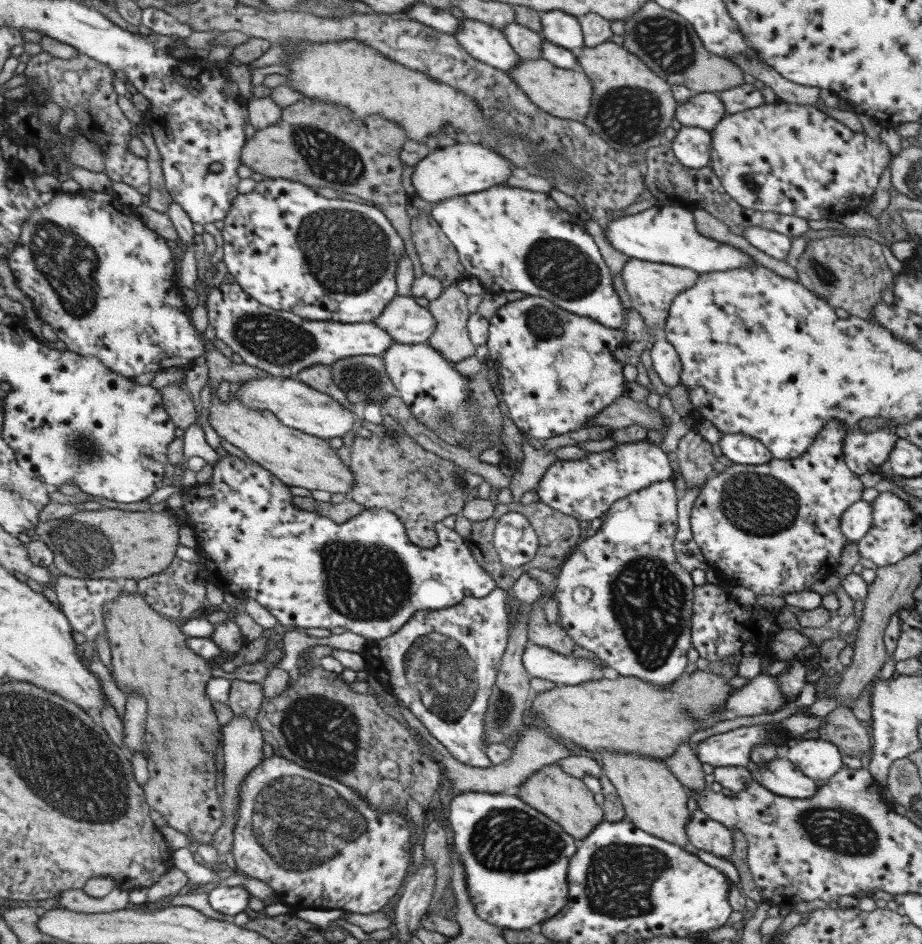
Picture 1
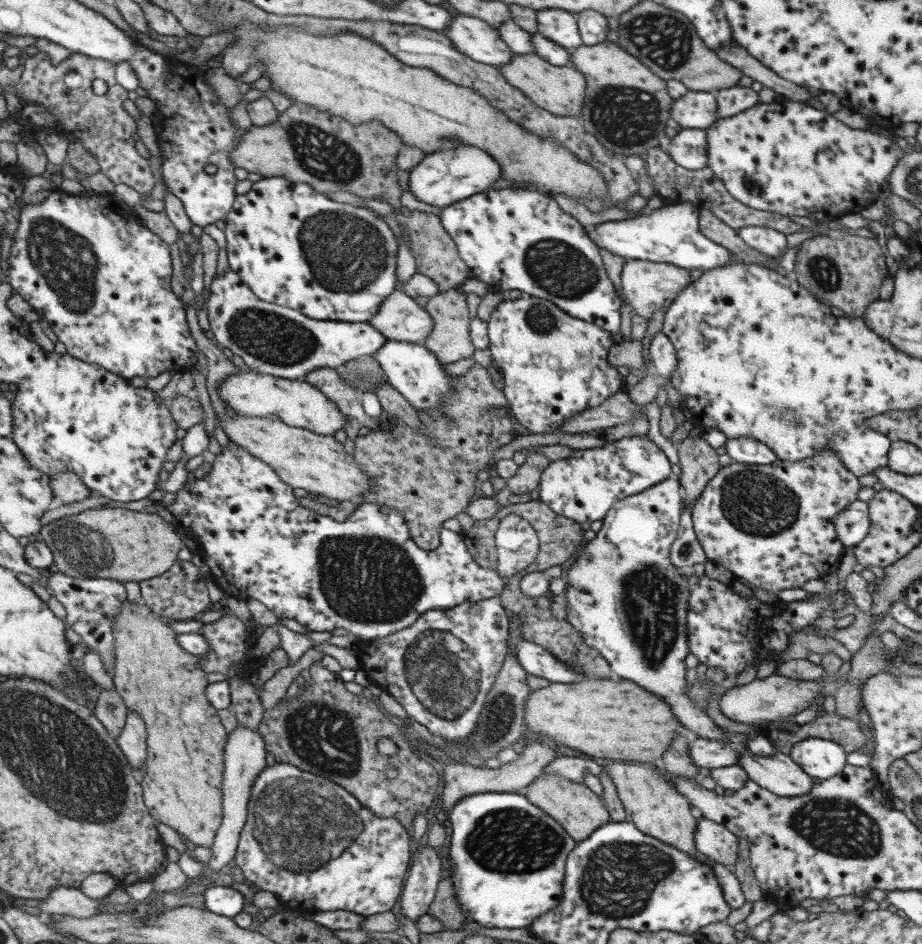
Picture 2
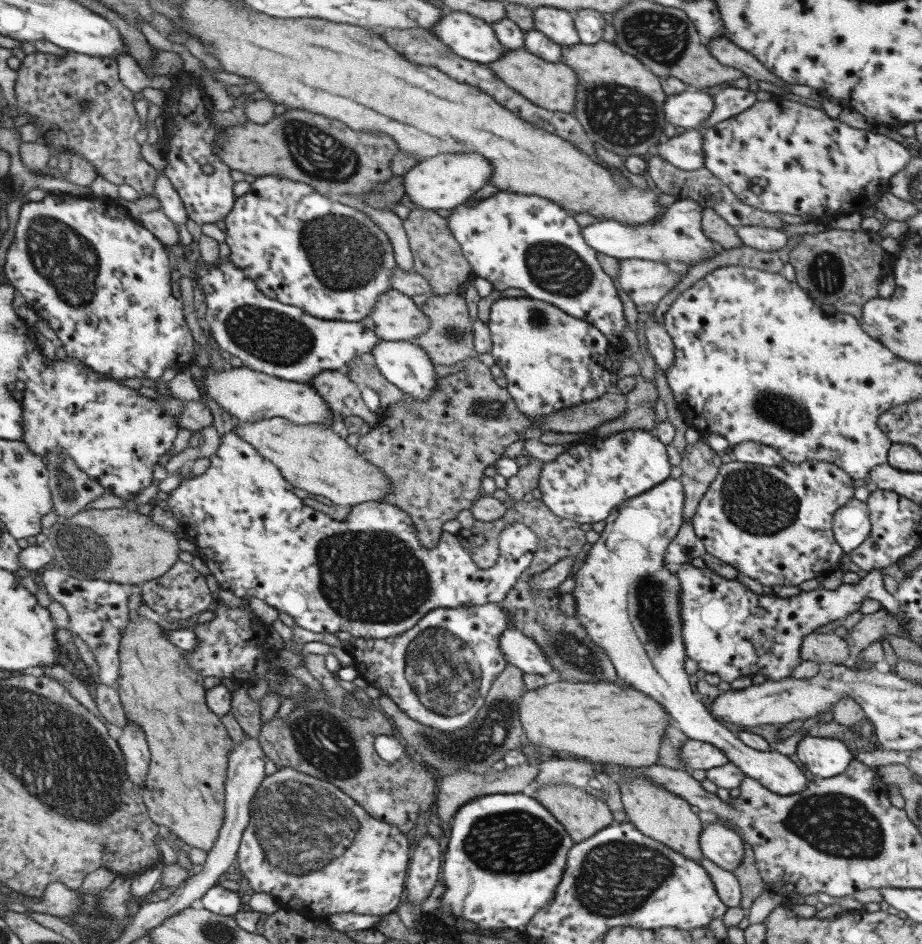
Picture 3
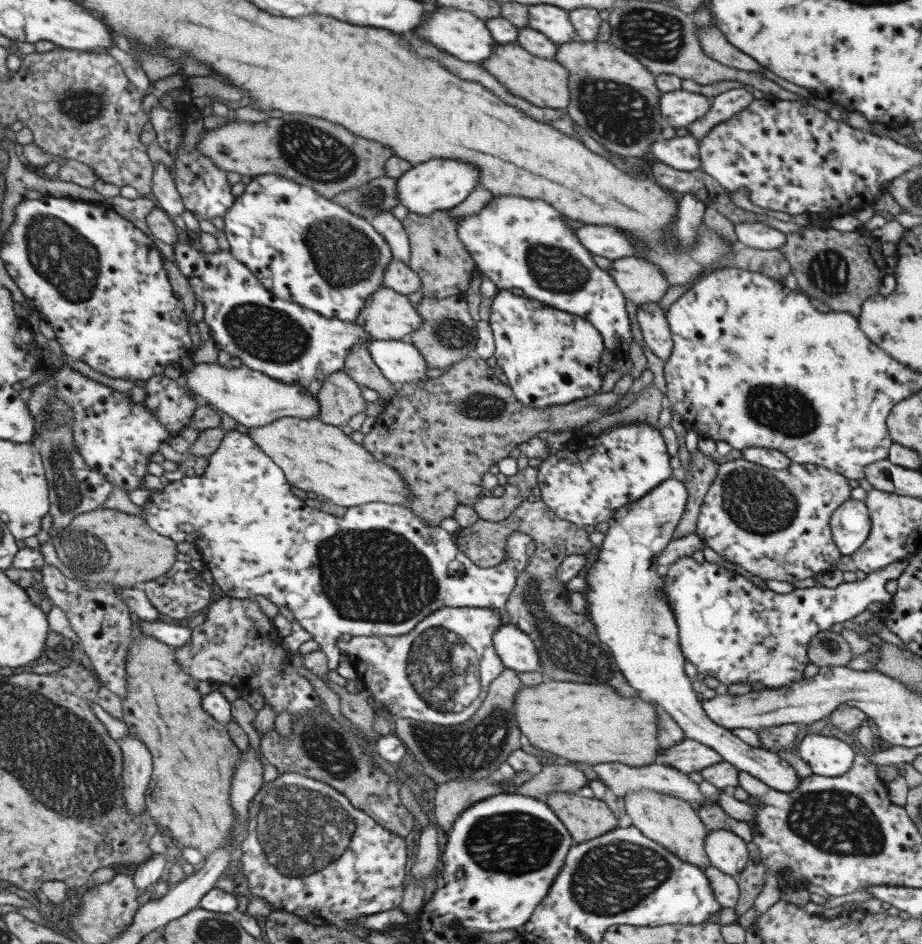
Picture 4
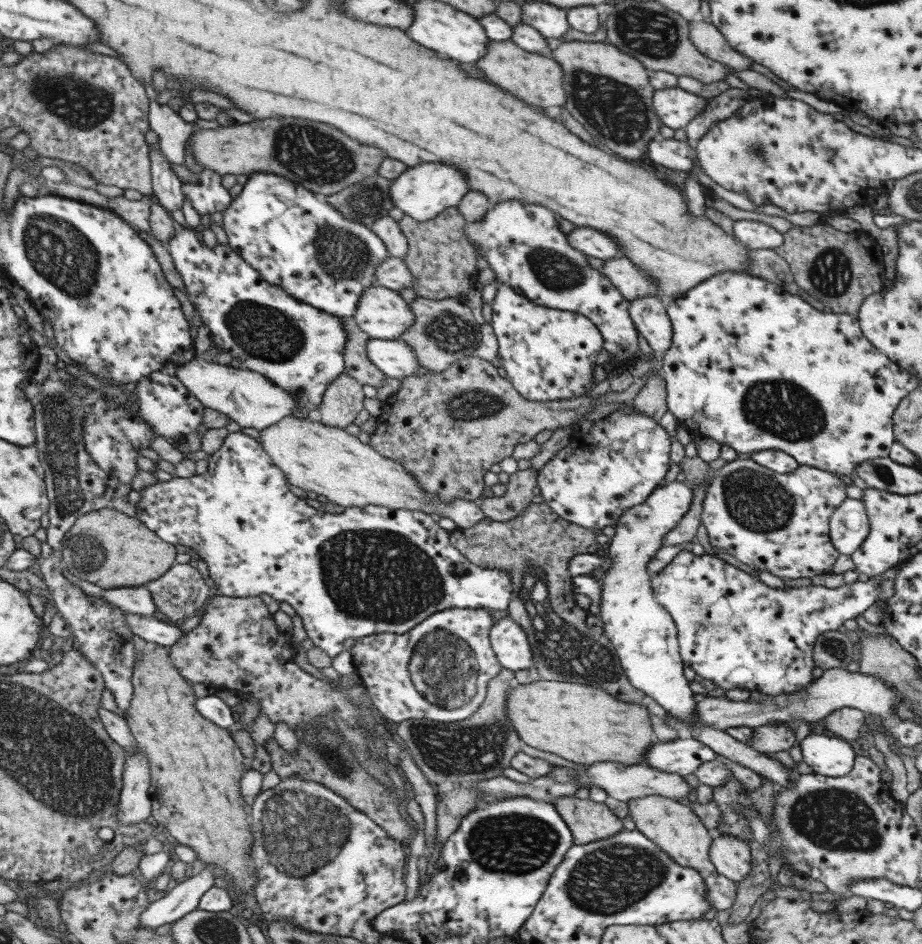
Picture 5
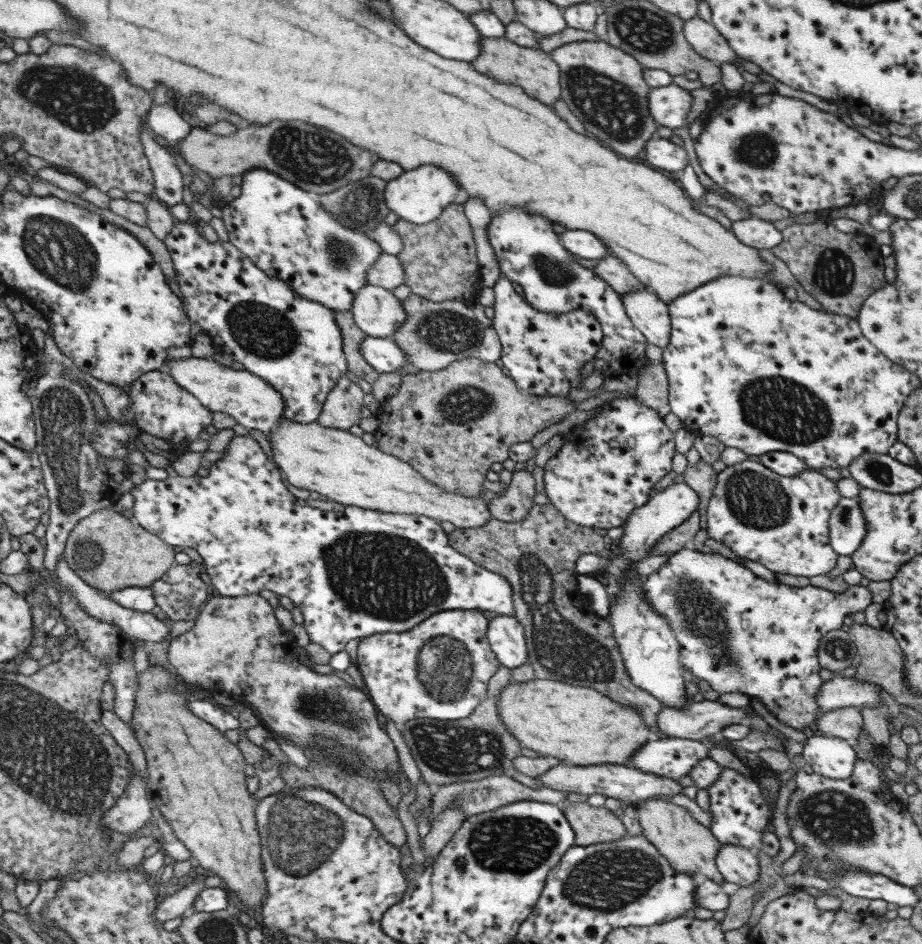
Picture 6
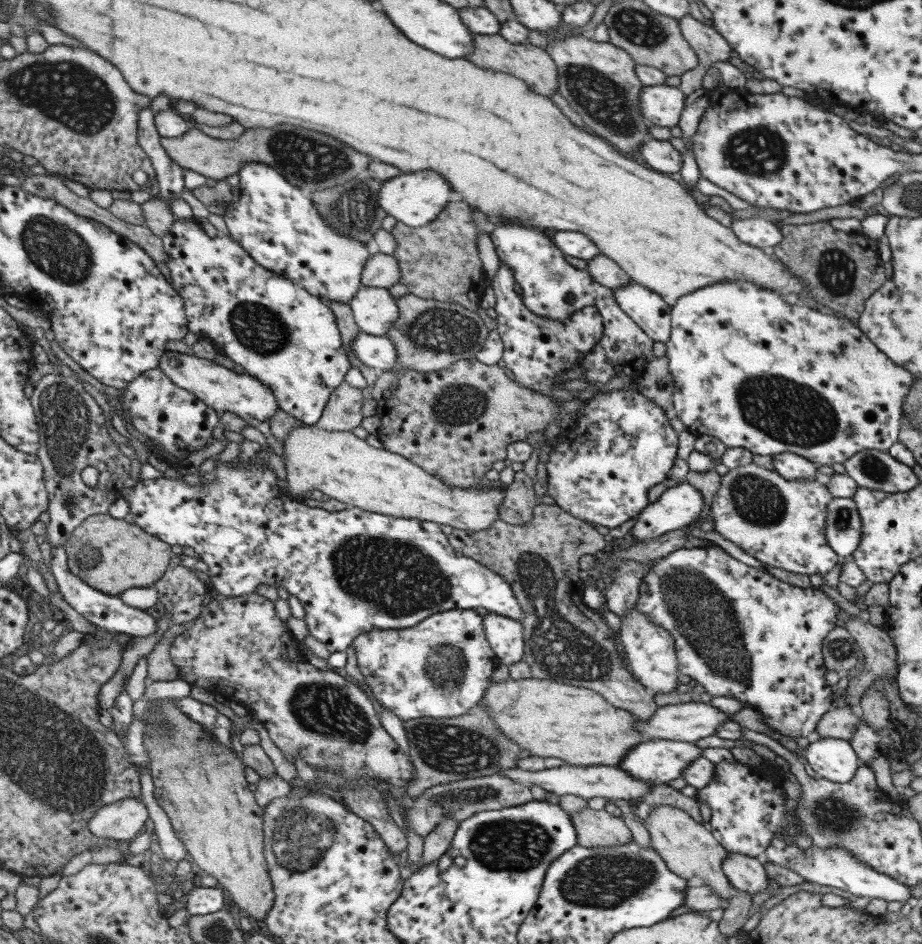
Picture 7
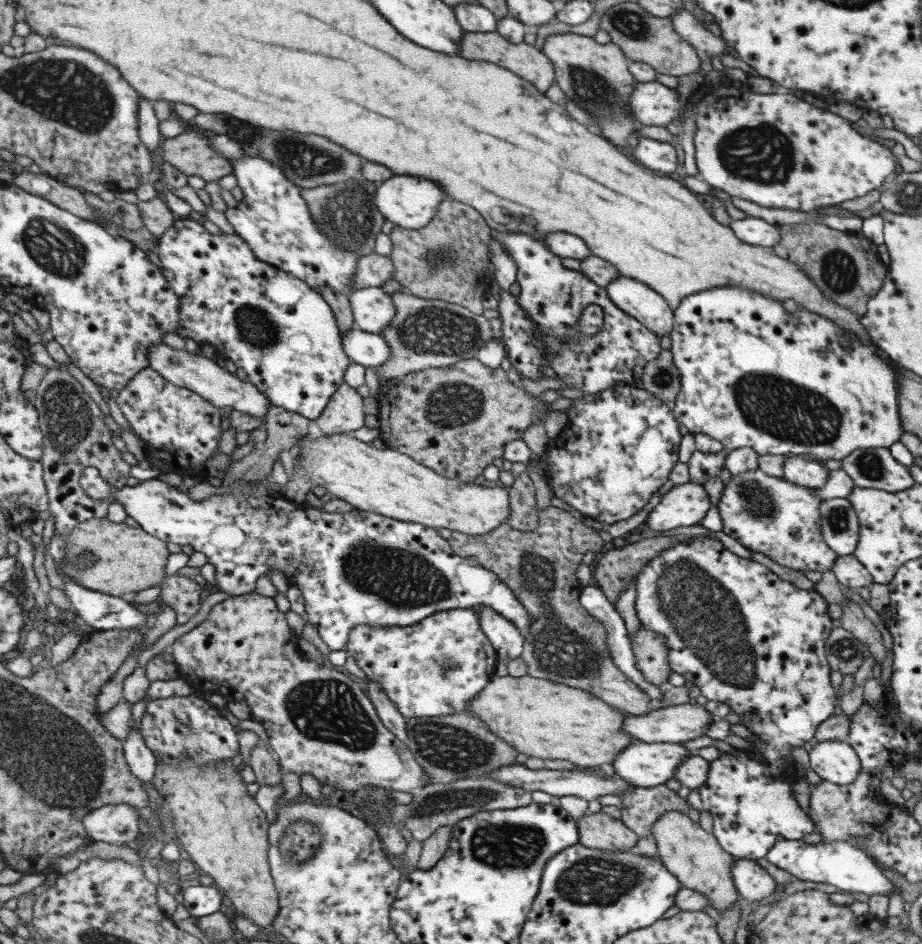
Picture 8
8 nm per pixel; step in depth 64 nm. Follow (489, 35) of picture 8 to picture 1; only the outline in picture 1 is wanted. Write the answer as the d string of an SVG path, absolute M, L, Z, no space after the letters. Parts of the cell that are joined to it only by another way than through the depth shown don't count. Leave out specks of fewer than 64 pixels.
M538 58L520 59L518 68L510 70L508 74L514 78L514 83L527 94L529 100L542 111L558 119L585 122L592 106L592 98L594 98L594 85L583 71L564 70Z

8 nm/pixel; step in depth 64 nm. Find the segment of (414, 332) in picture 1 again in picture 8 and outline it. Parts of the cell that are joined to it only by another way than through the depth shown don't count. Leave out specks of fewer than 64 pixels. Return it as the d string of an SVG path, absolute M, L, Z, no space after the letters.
M381 287L360 288L348 297L356 328L364 332L380 334L396 314L391 295Z

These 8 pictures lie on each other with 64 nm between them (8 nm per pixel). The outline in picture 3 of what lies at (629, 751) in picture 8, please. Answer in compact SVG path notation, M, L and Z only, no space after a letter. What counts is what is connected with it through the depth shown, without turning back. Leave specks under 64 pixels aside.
M688 739L680 747L679 759L687 766L687 770L710 770L724 766L729 758L715 746L699 740Z

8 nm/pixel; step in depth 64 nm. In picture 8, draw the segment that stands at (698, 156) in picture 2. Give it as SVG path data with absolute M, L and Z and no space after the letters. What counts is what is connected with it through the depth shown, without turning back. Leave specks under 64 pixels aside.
M641 137L632 150L632 158L656 174L674 175L678 168L678 154L667 142Z

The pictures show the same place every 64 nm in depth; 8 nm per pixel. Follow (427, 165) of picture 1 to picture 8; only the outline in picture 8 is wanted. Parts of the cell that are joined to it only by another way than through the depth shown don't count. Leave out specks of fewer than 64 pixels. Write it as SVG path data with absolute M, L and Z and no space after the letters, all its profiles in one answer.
M395 175L393 178L378 183L374 192L374 203L383 214L385 220L390 220L396 227L418 230L424 228L437 213L439 204L449 198L434 182L424 177Z

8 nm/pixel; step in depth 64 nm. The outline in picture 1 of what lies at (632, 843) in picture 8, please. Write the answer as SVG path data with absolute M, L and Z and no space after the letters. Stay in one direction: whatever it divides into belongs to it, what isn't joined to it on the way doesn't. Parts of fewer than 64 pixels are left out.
M556 763L547 764L538 772L535 772L529 779L519 787L519 793L516 795L522 802L529 804L532 808L545 814L554 822L557 822L570 836L580 841L586 838L604 818L604 810L594 801L594 793L592 793L580 778L574 778L566 774Z

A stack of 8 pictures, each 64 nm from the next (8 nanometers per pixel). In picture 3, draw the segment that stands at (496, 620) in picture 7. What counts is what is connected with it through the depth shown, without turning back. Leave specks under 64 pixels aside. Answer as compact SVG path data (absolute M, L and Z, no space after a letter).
M516 627L507 628L499 636L505 662L514 665L524 673L554 674L552 663L540 651L539 646Z

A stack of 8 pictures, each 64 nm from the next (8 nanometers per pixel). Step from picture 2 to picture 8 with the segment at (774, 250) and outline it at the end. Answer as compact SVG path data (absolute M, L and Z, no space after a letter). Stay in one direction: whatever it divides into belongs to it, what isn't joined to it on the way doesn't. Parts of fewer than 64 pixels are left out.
M747 216L733 221L730 227L746 244L771 248L780 240L780 231L776 225L769 224L762 218Z

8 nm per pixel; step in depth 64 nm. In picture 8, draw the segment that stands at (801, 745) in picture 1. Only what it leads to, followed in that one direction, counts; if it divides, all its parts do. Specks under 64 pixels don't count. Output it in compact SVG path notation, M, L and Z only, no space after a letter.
M826 740L814 745L809 753L810 768L828 782L847 785L856 780L861 762L847 741Z

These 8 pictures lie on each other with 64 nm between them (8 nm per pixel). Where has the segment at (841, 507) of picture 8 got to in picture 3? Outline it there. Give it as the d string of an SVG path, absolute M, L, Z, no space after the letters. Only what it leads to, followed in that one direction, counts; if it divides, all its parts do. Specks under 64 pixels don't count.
M855 498L849 500L834 513L832 529L845 555L852 553L870 535L871 522L867 504Z

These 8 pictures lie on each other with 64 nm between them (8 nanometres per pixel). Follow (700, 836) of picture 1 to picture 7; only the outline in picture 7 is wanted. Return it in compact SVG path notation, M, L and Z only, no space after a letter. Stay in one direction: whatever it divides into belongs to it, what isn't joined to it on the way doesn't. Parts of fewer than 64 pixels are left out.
M729 852L723 860L722 868L730 884L752 897L757 892L765 892L768 888L769 876L762 859Z

